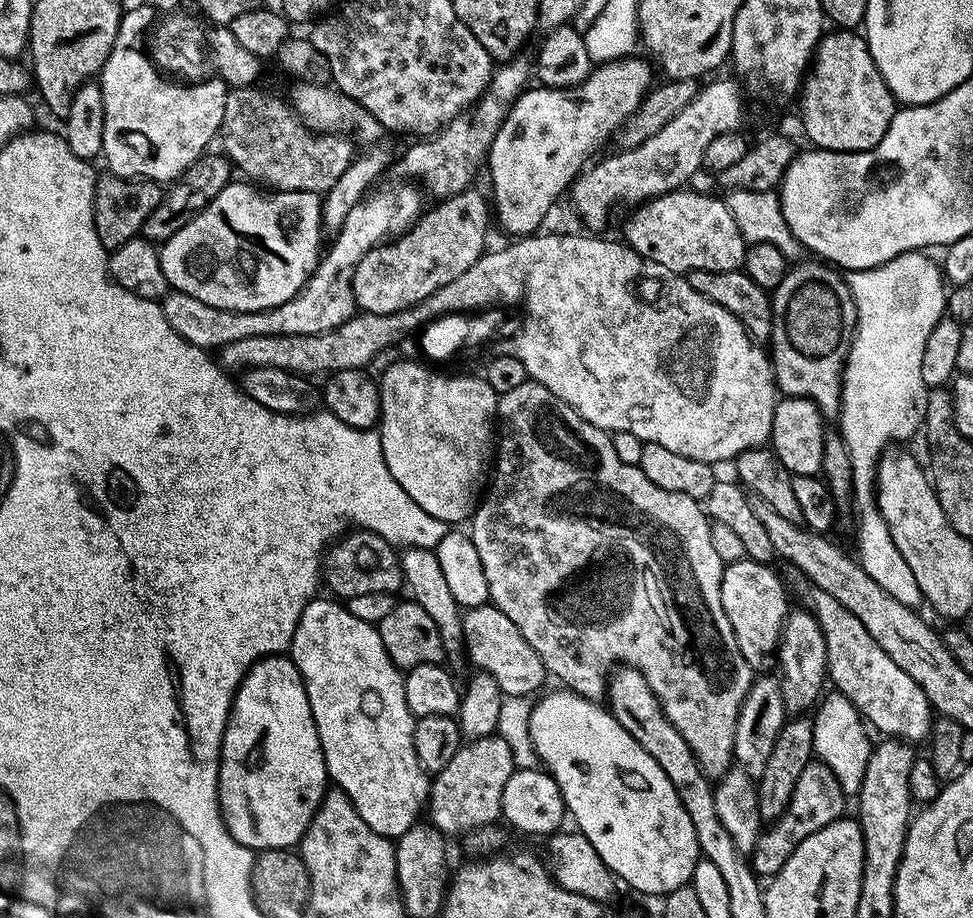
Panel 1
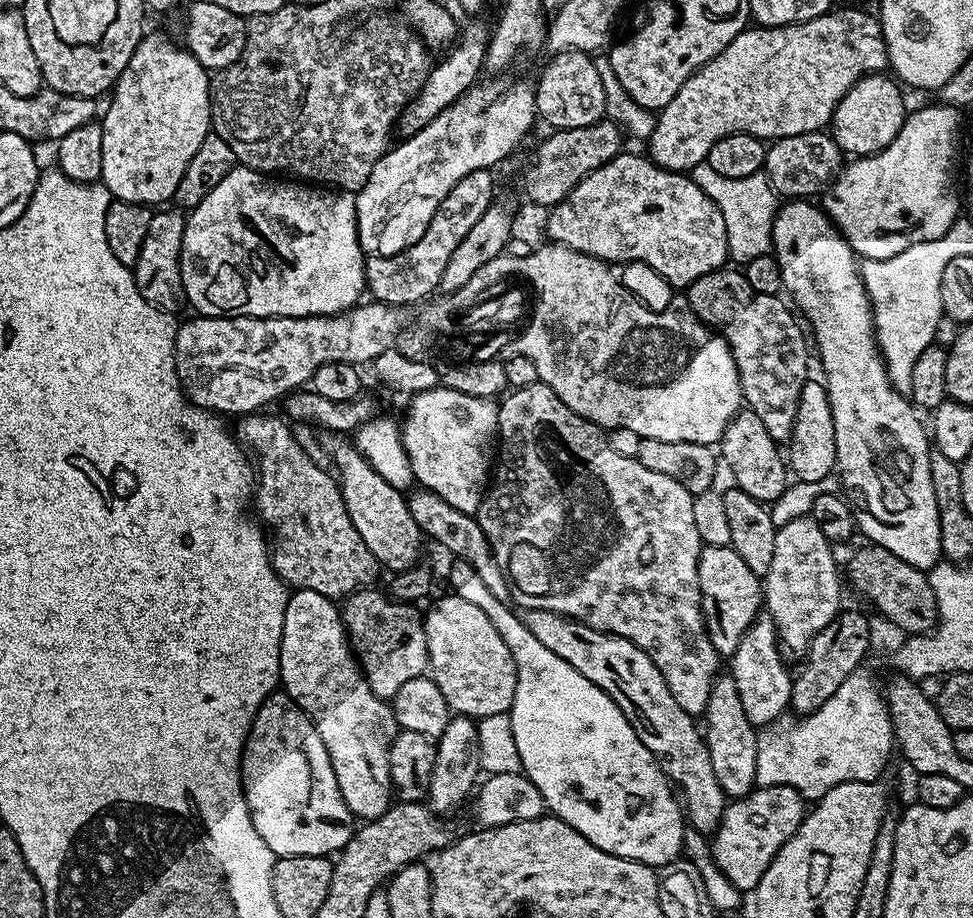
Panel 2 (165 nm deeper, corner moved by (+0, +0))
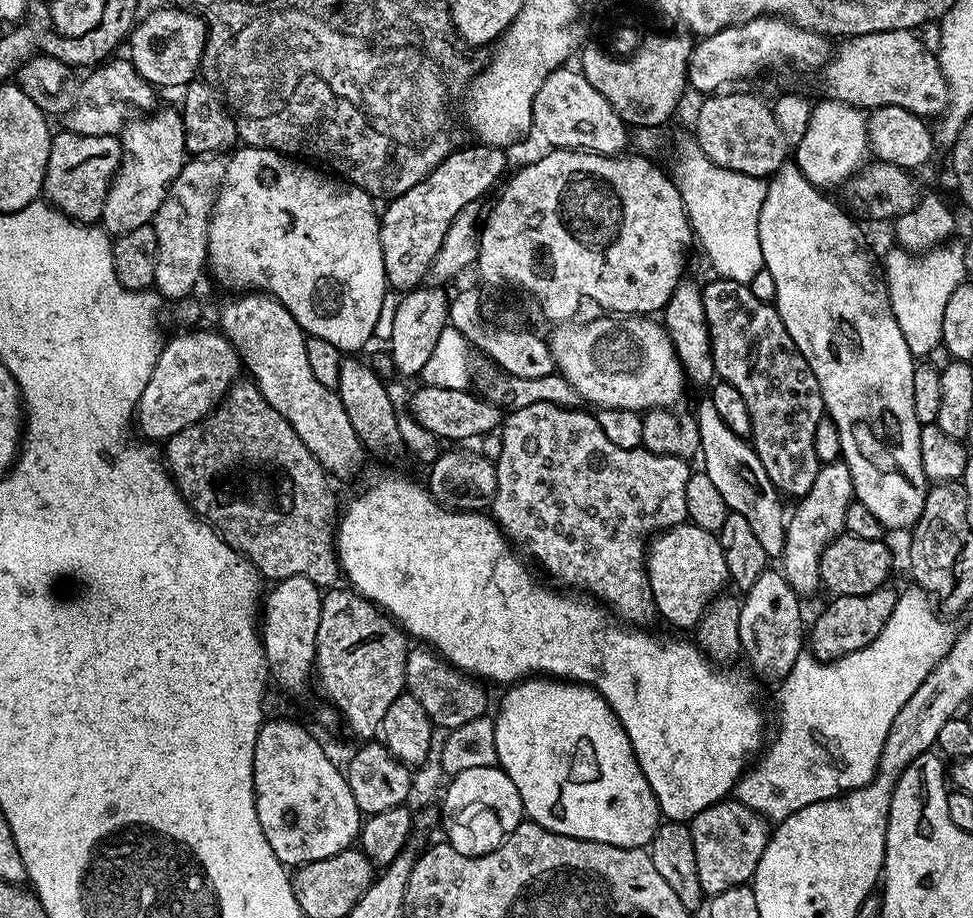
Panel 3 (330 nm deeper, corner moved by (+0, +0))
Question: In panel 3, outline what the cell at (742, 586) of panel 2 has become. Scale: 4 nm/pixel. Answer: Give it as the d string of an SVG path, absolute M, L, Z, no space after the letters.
M691 522L675 524L673 528L665 528L663 532L651 537L646 548L646 571L657 613L661 617L664 615L674 627L688 630L695 629L712 597L721 595L729 583L726 558L722 558L719 535L702 530L702 526Z

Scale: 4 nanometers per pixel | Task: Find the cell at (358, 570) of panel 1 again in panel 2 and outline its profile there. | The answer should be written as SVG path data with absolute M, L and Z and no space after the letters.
M259 411L239 417L234 435L254 457L258 473L254 512L256 508L259 523L270 533L272 569L293 589L314 590L329 598L346 598L359 588L375 585L381 566L350 522L337 477L308 457L287 419L264 415L268 414Z

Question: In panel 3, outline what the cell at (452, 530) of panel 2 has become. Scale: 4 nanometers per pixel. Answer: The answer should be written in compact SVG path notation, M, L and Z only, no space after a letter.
M348 354L343 357L338 366L337 394L342 398L342 407L350 417L350 426L358 434L365 449L376 452L392 452L401 443L401 421L396 421L396 408L392 405L392 396L388 393L386 385L380 381L380 376L364 360L356 360L355 355Z

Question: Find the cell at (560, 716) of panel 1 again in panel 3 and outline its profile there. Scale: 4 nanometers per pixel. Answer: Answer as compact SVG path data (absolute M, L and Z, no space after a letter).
M525 678L511 685L505 692L508 693L505 694L504 701L500 704L500 713L494 716L496 764L517 786L518 795L524 807L524 816L554 834L562 834L570 838L613 844L619 848L644 848L651 845L654 834L660 829L662 823L660 807L654 798L654 790L650 790L650 782L646 782L646 778L638 766L638 758L634 754L626 730L620 725L619 718L614 714L611 706L604 701L603 696L587 684L569 682L559 678Z

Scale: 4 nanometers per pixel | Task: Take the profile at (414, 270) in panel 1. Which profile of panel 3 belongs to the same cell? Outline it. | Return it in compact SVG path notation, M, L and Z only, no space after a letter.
M476 142L473 145L473 148L460 148L457 152L449 151L425 180L406 190L406 194L395 197L385 212L383 209L380 245L389 289L411 290L417 287L423 281L420 279L429 273L432 260L442 246L442 238L446 238L446 230L450 230L450 224L458 218L460 211L473 207L477 203L475 200L482 199L505 179L509 171L509 153L489 144Z

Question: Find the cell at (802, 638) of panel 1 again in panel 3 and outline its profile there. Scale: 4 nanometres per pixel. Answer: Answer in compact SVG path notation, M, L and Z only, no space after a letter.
M842 462L825 463L814 478L814 486L805 496L799 497L796 509L791 509L786 520L785 546L780 557L780 571L797 596L807 598L817 589L820 583L820 554L832 541L833 537L844 532L846 506L852 503L852 479L850 470Z

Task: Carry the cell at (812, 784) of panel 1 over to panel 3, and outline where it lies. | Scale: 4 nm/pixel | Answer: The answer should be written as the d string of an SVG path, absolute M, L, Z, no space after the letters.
M725 798L698 813L690 821L690 827L694 838L694 862L698 862L698 882L705 897L717 896L730 886L751 881L762 850L768 845L769 821L735 798Z

